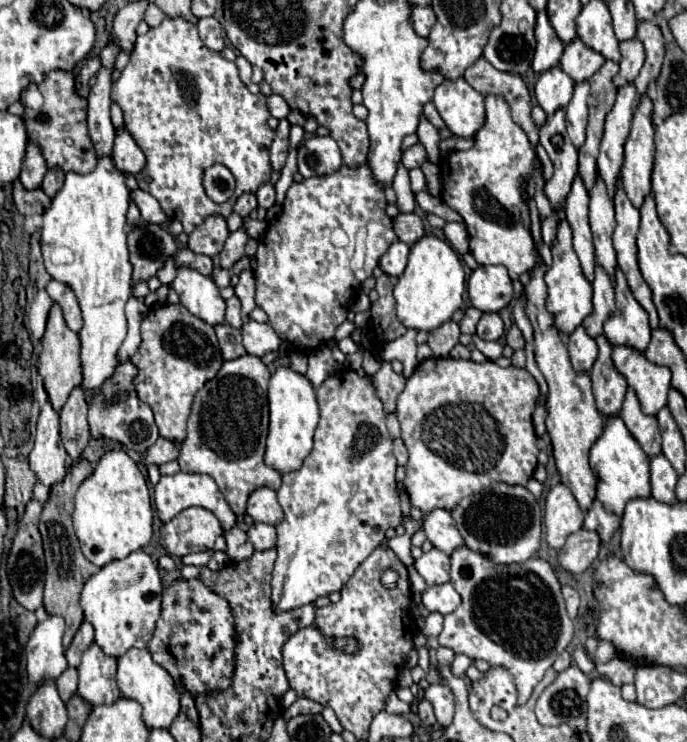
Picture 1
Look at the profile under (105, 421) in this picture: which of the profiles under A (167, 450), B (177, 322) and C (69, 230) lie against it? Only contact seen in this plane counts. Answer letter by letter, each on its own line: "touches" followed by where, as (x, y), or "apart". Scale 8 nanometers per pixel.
A: touches (151, 445)
B: touches (142, 400)
C: touches (104, 383)

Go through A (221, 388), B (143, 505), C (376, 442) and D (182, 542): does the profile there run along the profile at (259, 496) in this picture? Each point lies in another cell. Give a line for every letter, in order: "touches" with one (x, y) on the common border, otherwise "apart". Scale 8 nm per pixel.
A: touches (253, 491)
B: apart
C: touches (280, 507)
D: apart

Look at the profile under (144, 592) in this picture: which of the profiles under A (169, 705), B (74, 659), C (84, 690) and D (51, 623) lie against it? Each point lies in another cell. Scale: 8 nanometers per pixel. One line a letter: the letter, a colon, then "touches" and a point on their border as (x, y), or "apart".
A: touches (130, 649)
B: touches (92, 627)
C: touches (103, 651)
D: apart

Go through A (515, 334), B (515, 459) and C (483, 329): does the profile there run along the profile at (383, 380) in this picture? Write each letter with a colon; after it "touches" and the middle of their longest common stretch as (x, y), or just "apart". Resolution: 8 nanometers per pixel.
A: apart
B: touches (398, 395)
C: apart

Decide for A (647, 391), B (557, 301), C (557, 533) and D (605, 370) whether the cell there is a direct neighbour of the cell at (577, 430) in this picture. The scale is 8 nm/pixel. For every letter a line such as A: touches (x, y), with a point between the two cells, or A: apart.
A: apart
B: touches (545, 305)
C: touches (573, 496)
D: touches (594, 398)

